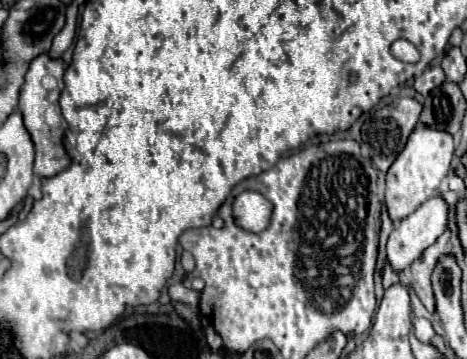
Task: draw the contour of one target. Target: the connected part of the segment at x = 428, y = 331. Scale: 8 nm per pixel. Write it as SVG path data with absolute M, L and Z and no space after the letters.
M414 319L414 335L422 343L430 343L430 339L436 335L436 331L428 319Z

